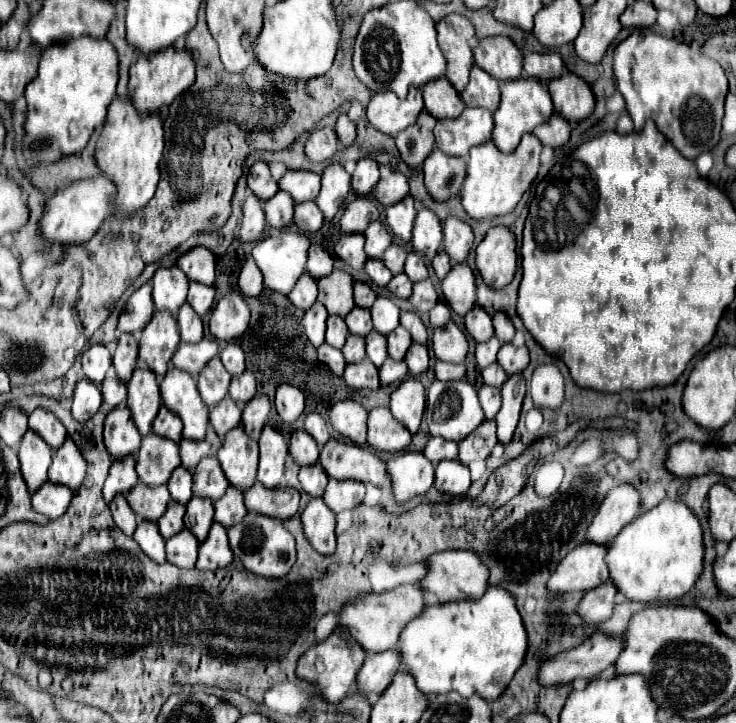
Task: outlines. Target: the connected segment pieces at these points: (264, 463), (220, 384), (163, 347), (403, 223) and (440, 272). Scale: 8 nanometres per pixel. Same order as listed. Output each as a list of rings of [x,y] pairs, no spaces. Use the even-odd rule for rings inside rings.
[[[266,425],[258,443],[260,443],[258,481],[264,483],[264,487],[278,487],[284,477],[284,463],[288,455],[286,437],[278,429]]]
[[[214,357],[202,371],[198,377],[198,391],[202,395],[202,401],[212,407],[214,403],[218,403],[220,399],[224,399],[228,395],[228,383],[230,383],[230,375],[224,369],[220,357]]]
[[[156,311],[150,323],[140,333],[140,359],[156,373],[158,379],[164,377],[168,363],[180,343],[180,333],[176,331],[176,319],[168,311]]]
[[[406,195],[402,201],[386,209],[386,223],[390,231],[404,243],[410,243],[412,239],[414,219],[416,219],[416,201],[412,195]]]
[[[440,249],[440,251],[436,253],[436,257],[432,259],[432,267],[434,267],[434,271],[436,271],[436,275],[438,275],[440,279],[444,279],[444,277],[448,275],[448,271],[452,269],[452,261],[448,259],[448,253],[446,253],[444,249]]]

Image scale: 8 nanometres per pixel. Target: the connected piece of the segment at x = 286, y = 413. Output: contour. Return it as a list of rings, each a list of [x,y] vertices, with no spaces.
[[[282,383],[276,389],[274,407],[284,423],[294,423],[304,413],[304,393],[288,383]]]

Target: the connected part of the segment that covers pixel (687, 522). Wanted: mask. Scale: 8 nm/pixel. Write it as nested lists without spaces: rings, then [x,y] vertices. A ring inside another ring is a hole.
[[[668,499],[636,517],[608,551],[610,577],[630,601],[672,601],[686,595],[704,571],[704,537],[698,515],[678,499]]]

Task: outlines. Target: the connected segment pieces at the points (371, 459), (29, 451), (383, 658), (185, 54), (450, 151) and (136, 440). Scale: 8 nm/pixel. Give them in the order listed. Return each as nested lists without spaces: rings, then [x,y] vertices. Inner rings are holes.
[[[330,439],[322,447],[318,461],[330,477],[356,479],[362,483],[372,483],[376,487],[390,485],[386,463],[366,447]]]
[[[28,429],[20,443],[18,457],[20,457],[20,469],[24,475],[24,481],[30,493],[34,493],[42,483],[48,481],[46,471],[50,467],[52,449],[48,447],[48,443],[44,443],[44,439],[40,439],[40,435]]]
[[[396,649],[368,653],[364,667],[358,671],[358,685],[370,701],[376,701],[376,697],[382,695],[382,691],[390,685],[392,677],[400,669],[400,655],[396,655]]]
[[[168,47],[168,51],[160,51],[160,55],[152,55],[152,59],[138,59],[136,65],[130,67],[128,95],[134,99],[140,111],[160,111],[162,107],[170,105],[174,97],[188,91],[188,87],[194,81],[196,81],[194,55],[188,49]]]
[[[466,107],[458,119],[442,119],[434,127],[436,147],[446,155],[468,157],[470,147],[492,139],[492,111]]]
[[[114,407],[104,421],[104,443],[114,459],[136,455],[140,449],[140,433],[132,427],[132,413],[126,407]]]

